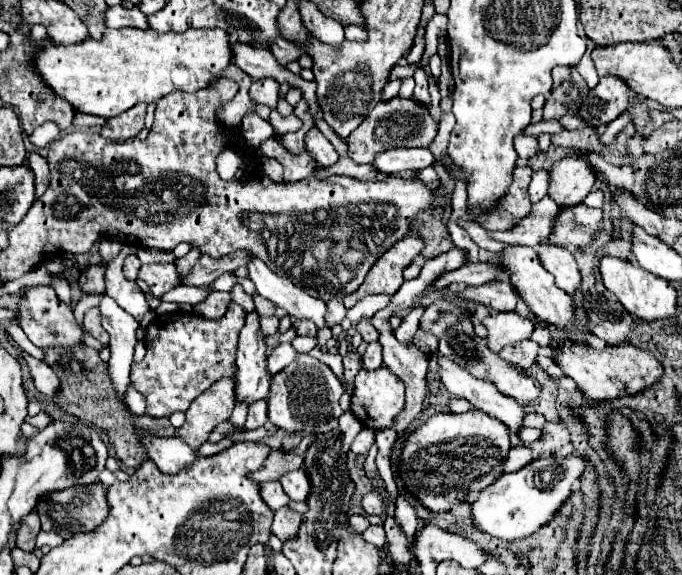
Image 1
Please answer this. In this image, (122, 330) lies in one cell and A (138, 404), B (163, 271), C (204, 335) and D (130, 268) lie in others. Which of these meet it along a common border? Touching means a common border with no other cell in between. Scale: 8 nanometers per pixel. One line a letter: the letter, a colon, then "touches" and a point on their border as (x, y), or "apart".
A: touches (125, 391)
B: apart
C: touches (130, 373)
D: apart

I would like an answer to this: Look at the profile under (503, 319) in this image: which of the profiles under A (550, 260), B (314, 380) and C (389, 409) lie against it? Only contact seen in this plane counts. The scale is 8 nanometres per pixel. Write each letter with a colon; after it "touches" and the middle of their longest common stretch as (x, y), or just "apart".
A: apart
B: apart
C: apart

